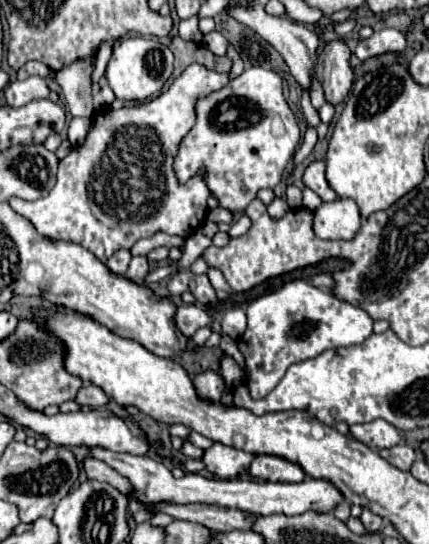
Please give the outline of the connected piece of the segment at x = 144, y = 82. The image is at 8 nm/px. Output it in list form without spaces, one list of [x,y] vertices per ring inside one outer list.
[[[127,38],[113,48],[105,78],[119,100],[143,102],[159,94],[173,72],[173,54],[155,38]]]

